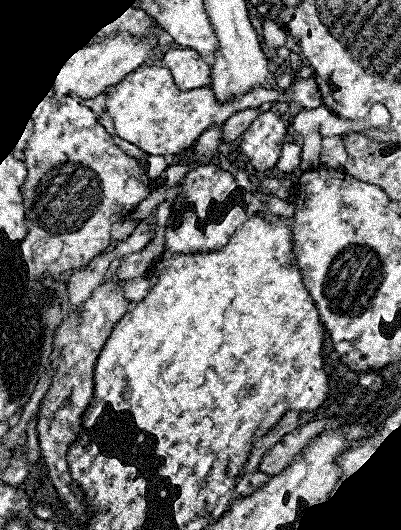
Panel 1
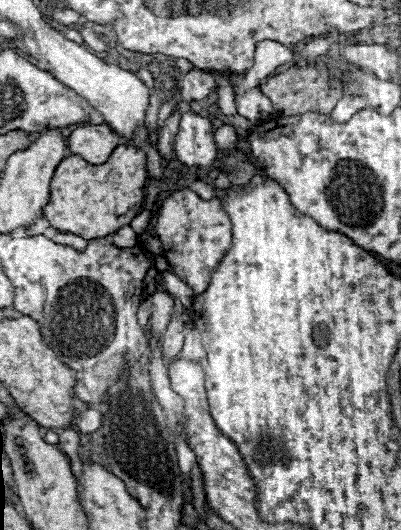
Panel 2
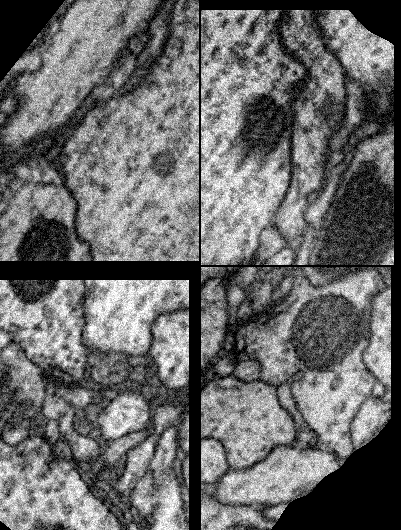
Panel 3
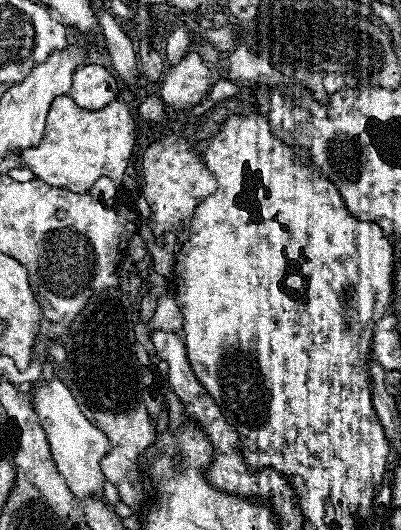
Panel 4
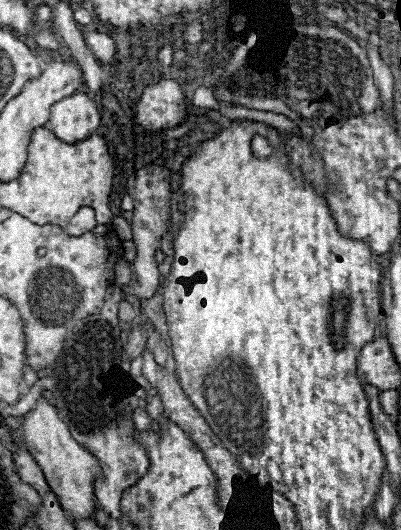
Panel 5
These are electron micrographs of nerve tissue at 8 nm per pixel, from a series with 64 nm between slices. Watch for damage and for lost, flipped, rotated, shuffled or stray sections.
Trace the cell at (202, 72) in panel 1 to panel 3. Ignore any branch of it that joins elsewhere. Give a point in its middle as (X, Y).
(205, 459)

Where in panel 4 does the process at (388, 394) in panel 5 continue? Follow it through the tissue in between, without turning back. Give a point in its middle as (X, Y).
(393, 380)

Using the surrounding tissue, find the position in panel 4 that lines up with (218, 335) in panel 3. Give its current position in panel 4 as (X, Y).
(152, 198)

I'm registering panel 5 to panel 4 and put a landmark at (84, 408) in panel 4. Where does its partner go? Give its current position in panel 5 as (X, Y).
(79, 441)

